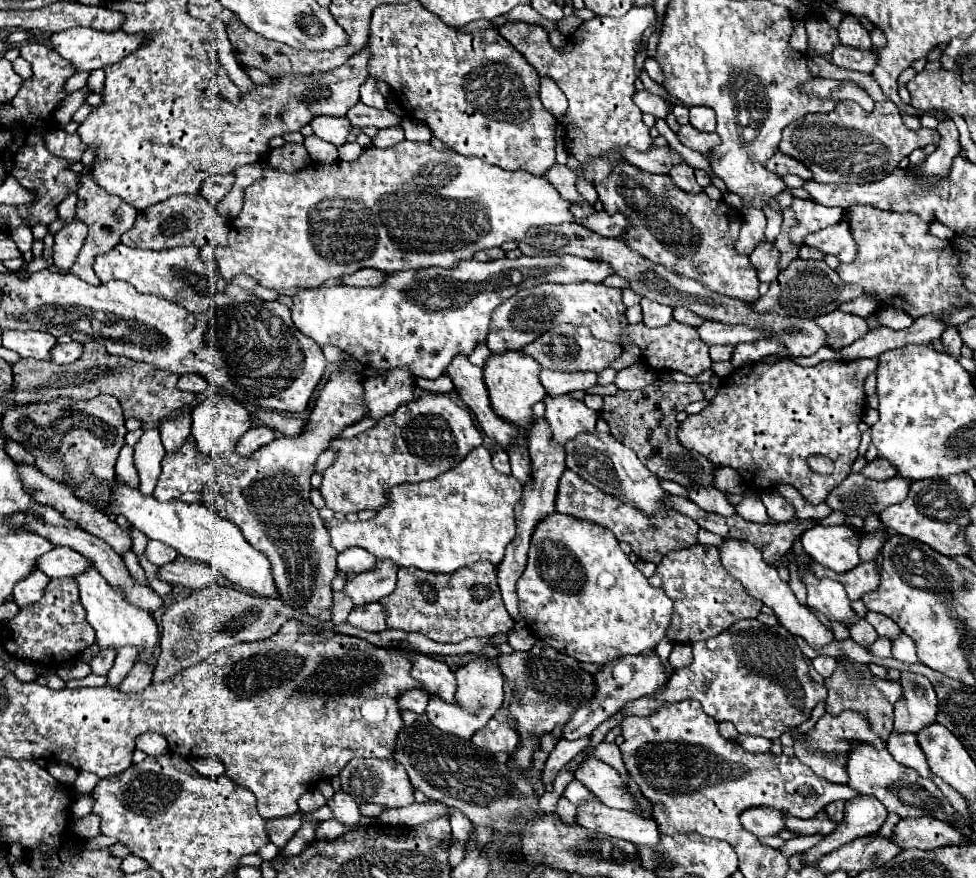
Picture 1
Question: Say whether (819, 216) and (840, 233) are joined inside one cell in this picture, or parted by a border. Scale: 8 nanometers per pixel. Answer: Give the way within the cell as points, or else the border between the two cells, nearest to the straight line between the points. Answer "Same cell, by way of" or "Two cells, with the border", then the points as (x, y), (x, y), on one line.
Two cells, with the border (805, 244), (805, 238), (810, 233), (821, 231), (826, 227), (834, 226), (836, 223), (841, 222), (841, 220), (845, 216), (845, 210)

